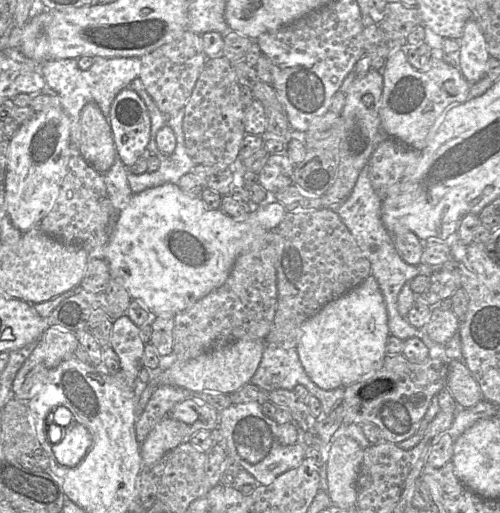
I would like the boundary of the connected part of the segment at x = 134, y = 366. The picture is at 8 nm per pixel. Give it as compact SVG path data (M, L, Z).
M127 315L112 321L110 347L119 358L120 370L136 379L143 367L141 359L145 346L139 336L139 327L134 325Z

